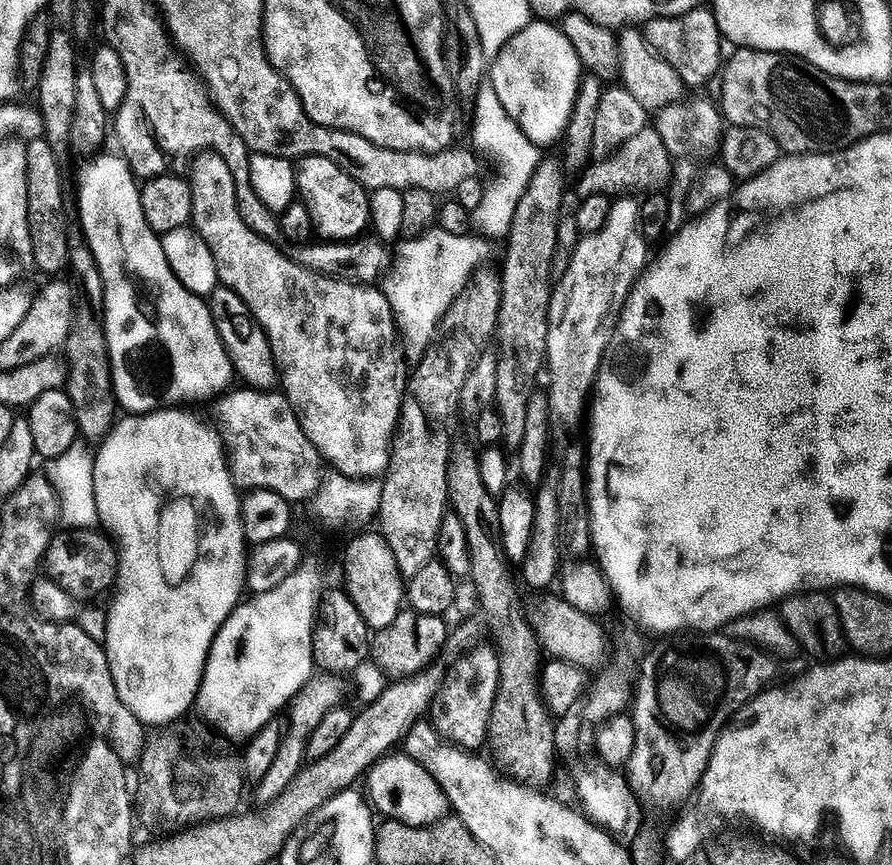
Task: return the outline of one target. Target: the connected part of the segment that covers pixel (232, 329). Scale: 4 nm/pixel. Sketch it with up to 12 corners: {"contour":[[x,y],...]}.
{"contour":[[217,287],[208,301],[235,373],[273,391],[280,368],[246,303]]}

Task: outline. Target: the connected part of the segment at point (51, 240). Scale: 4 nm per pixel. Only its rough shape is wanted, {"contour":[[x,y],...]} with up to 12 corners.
{"contour":[[47,139],[27,145],[36,265],[49,277],[74,249],[64,176]]}

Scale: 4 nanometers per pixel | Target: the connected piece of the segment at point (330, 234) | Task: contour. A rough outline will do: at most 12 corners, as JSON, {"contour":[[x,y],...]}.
{"contour":[[305,156],[298,188],[325,241],[372,224],[369,189],[334,162]]}

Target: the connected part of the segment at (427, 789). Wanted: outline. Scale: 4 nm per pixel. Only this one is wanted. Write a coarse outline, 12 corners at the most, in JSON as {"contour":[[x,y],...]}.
{"contour":[[387,754],[366,773],[381,817],[415,828],[450,807],[423,763]]}

